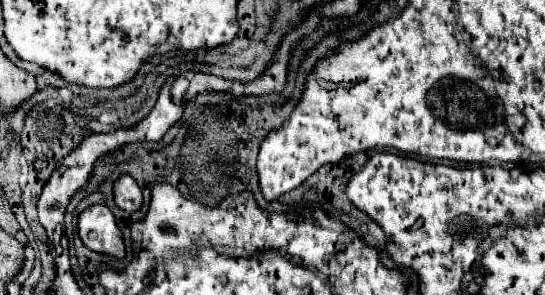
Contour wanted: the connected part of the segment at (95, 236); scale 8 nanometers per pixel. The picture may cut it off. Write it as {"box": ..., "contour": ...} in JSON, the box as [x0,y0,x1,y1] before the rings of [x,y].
{"box":[78,205,124,257],"contour":[[[90,205],[78,217],[78,235],[82,243],[98,253],[124,257],[122,233],[116,227],[116,219],[106,205]]]}

